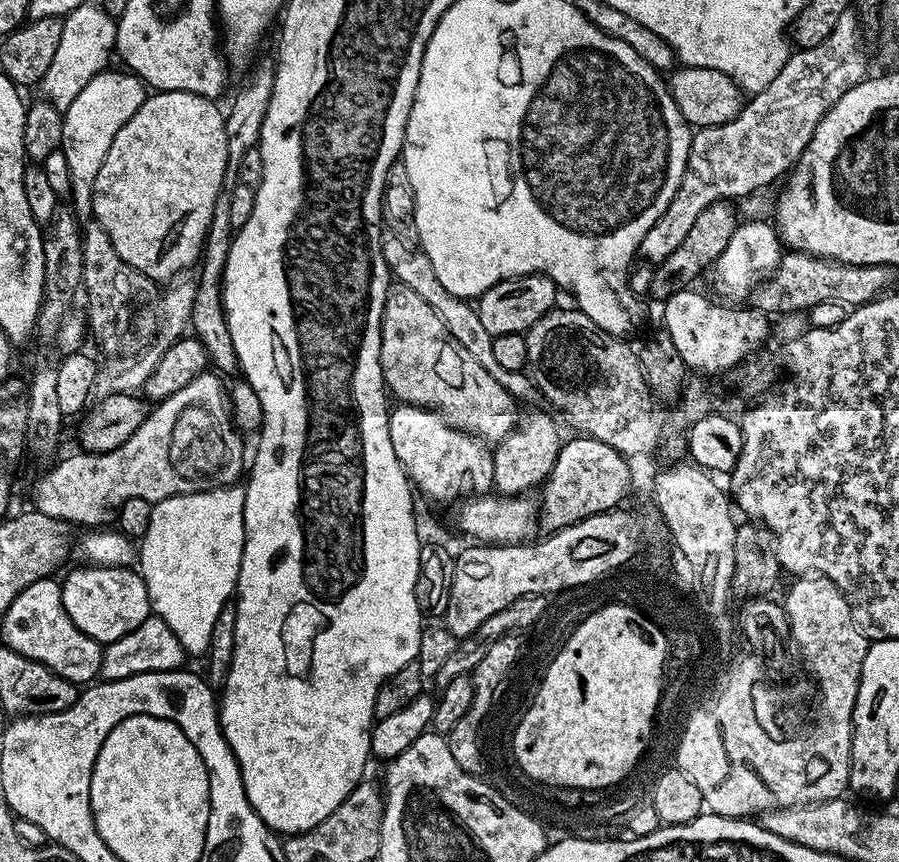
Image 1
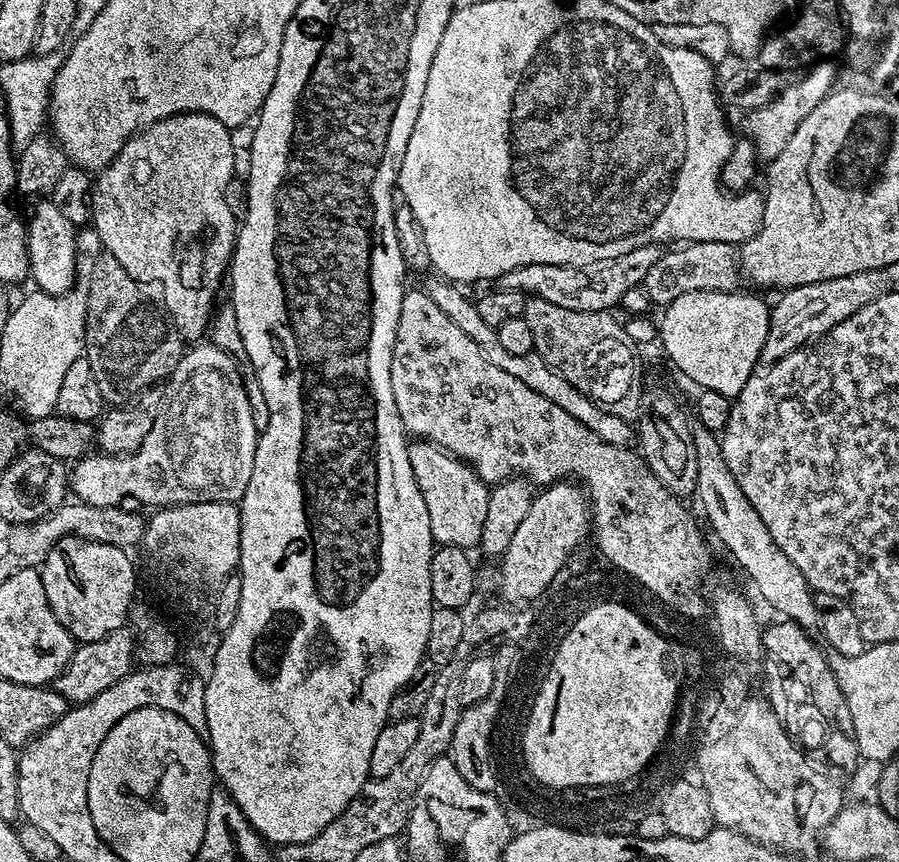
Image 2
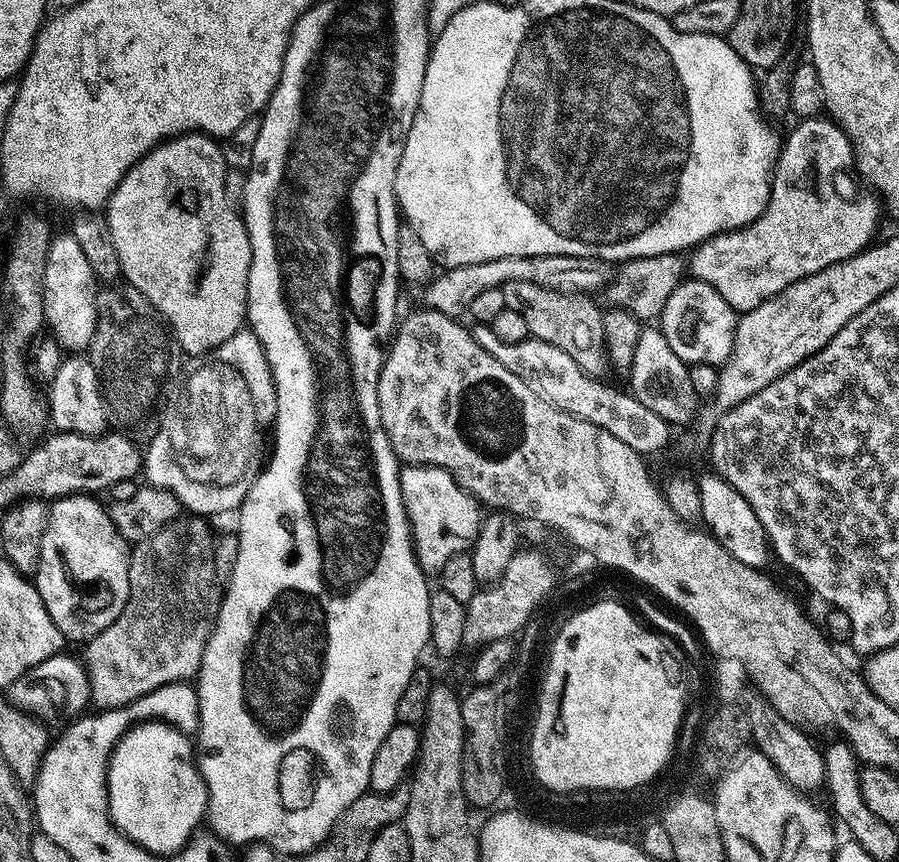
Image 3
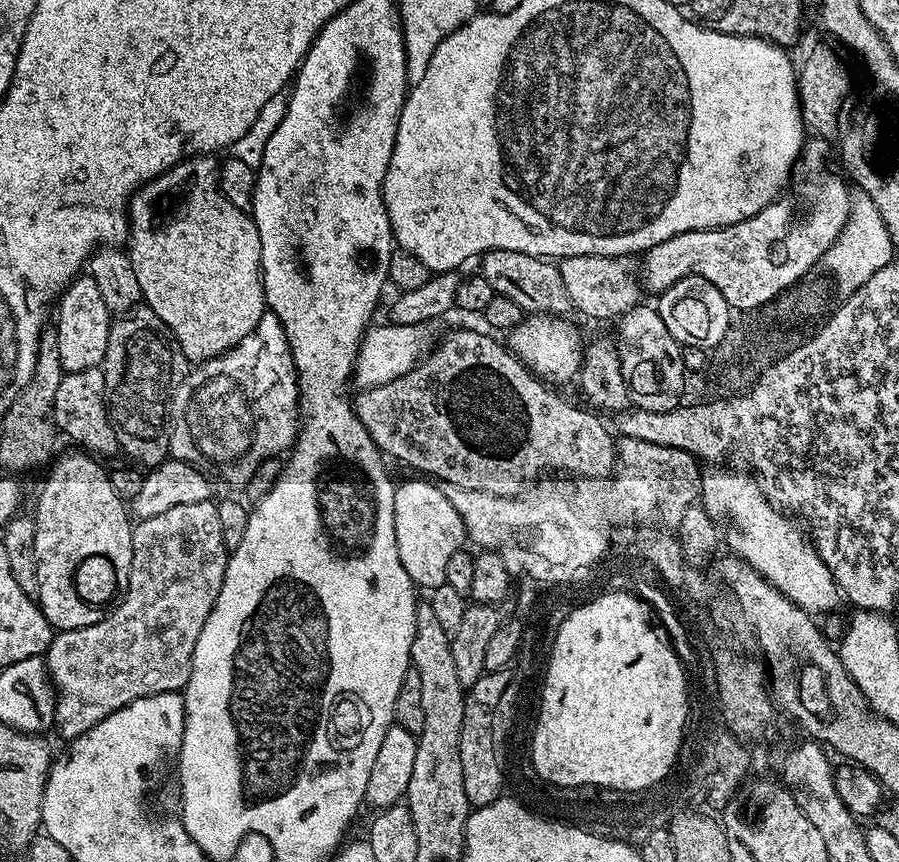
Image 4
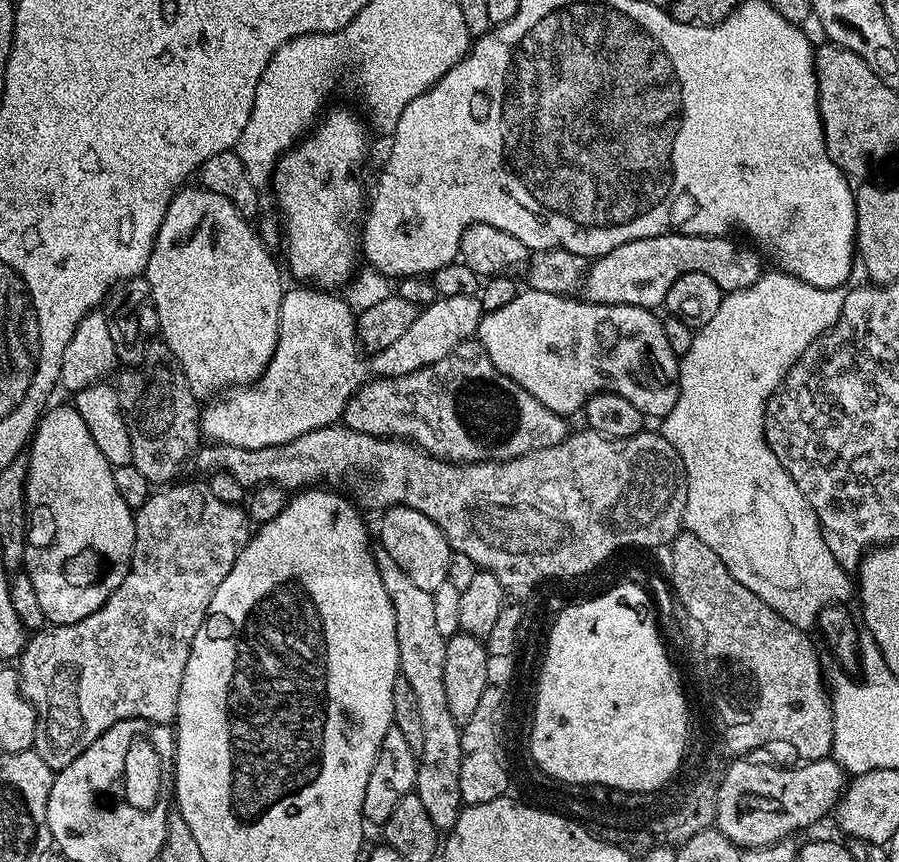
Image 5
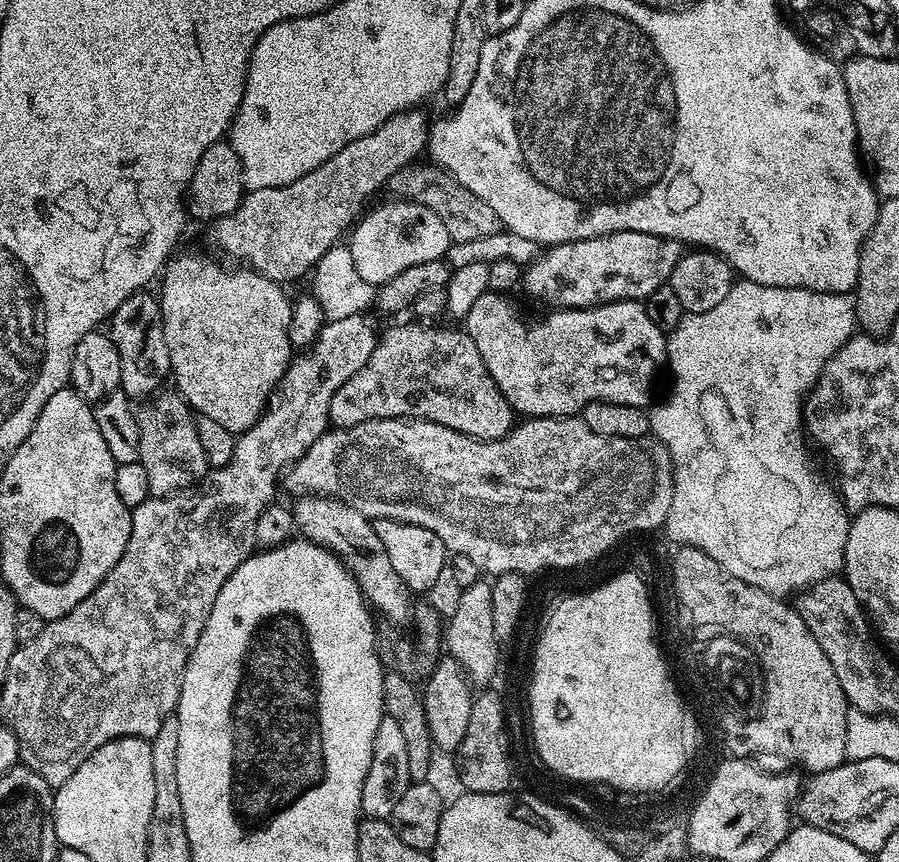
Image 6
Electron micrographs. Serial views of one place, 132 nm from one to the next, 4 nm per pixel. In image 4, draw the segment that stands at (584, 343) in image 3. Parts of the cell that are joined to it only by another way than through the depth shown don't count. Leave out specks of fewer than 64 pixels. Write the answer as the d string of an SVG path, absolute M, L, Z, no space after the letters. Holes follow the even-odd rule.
M494 250L479 257L479 275L490 282L493 293L497 296L511 298L522 306L525 314L547 314L563 317L564 311L572 308L570 298L566 294L566 286L562 286L559 267L551 259L522 254L514 250Z

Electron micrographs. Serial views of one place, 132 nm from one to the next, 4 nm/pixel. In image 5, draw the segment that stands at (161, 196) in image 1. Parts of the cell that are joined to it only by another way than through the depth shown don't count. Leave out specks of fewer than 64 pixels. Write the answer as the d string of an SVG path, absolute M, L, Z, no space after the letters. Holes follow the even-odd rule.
M184 186L176 193L176 197L170 202L166 210L166 218L162 218L162 226L156 235L156 241L152 247L152 253L148 259L146 278L150 282L150 290L154 298L154 306L158 314L160 323L159 335L164 336L164 344L169 348L171 359L177 360L182 366L182 370L188 379L190 390L197 398L212 398L217 394L233 386L247 386L253 380L257 380L266 370L270 358L276 349L278 342L278 322L280 321L280 311L282 310L282 298L286 291L286 283L280 277L280 268L276 265L274 257L268 253L265 241L258 235L257 229L250 225L249 217L243 214L226 198L220 194L214 194L210 190L199 186L188 188Z

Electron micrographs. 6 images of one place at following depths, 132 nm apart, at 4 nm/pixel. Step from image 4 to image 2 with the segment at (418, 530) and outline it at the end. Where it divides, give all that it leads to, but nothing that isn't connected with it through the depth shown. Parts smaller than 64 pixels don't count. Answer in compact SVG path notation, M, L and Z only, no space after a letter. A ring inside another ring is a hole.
M417 439L409 443L408 457L414 478L418 482L418 490L422 490L422 498L426 498L433 541L437 545L475 549L482 538L482 522L486 522L489 485L480 480L475 470L469 468L464 461L457 460L443 448L438 448L427 440Z

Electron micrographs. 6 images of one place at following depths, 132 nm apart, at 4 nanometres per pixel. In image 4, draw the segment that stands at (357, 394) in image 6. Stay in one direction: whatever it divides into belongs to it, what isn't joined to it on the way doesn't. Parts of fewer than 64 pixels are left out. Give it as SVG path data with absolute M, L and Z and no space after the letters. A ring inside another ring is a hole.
M464 328L450 333L402 378L394 378L386 386L363 389L360 397L355 397L356 413L385 457L393 456L445 485L499 496L521 495L520 487L527 480L535 481L551 473L551 468L556 474L573 472L576 478L607 477L616 466L617 441L604 429L601 417L551 392L551 387L529 372L501 341L501 345L496 341L495 335L484 332Z

